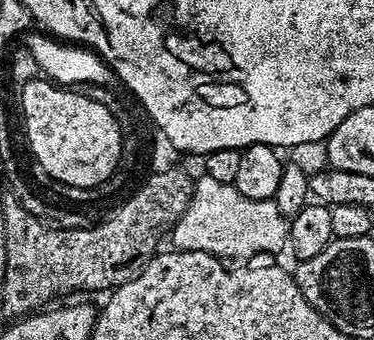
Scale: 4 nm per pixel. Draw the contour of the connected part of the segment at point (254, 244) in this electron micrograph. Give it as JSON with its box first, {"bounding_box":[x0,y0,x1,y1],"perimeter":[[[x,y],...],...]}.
{"bounding_box":[170,175,289,259],"perimeter":[[[203,175],[194,182],[189,203],[178,221],[174,222],[170,233],[170,244],[177,249],[205,251],[220,259],[255,259],[258,253],[275,253],[282,245],[284,248],[288,244],[289,221],[274,199],[249,199],[241,195],[241,191],[237,191],[234,185],[217,183],[217,179]]]}

